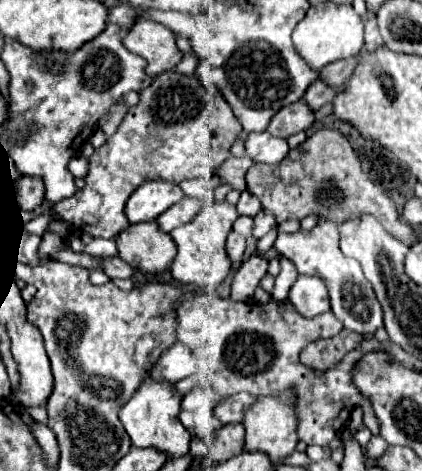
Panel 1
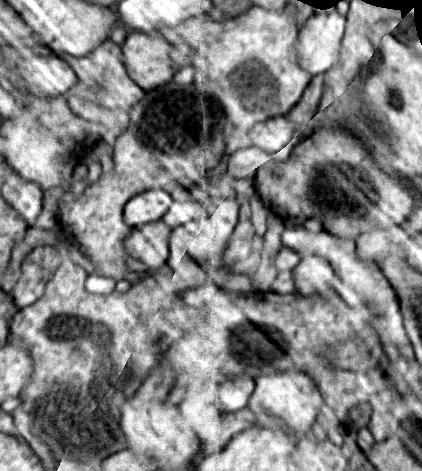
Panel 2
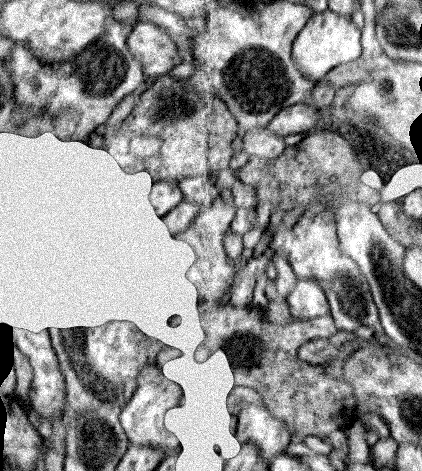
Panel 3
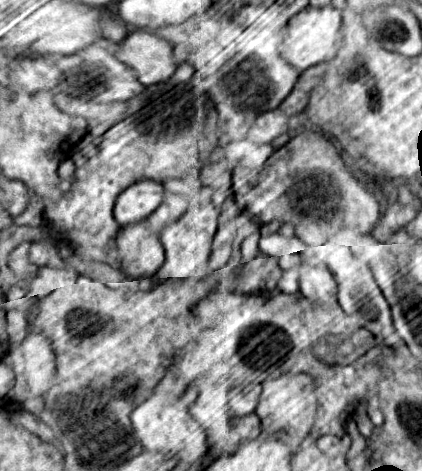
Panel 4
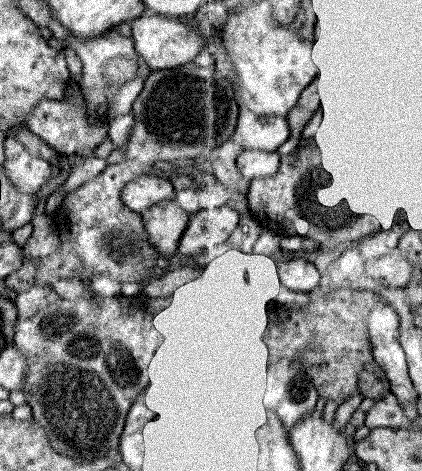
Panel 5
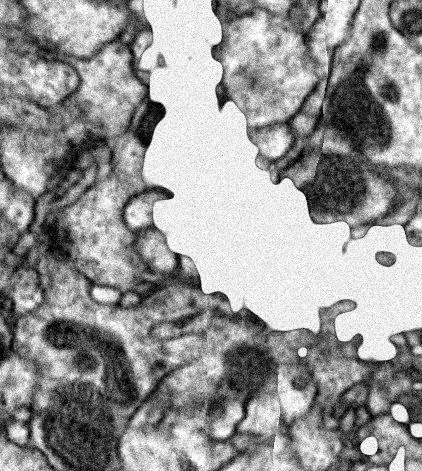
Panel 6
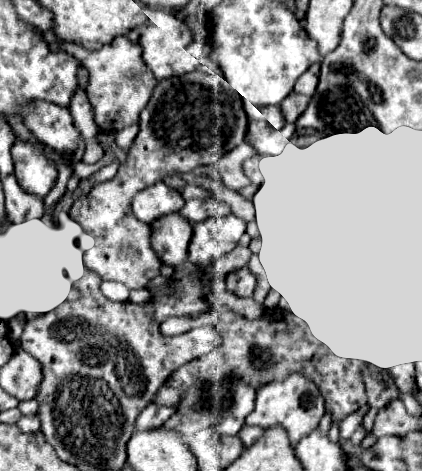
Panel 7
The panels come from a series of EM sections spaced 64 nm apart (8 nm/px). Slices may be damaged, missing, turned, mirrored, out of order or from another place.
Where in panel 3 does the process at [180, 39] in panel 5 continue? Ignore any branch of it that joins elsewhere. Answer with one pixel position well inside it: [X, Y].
[154, 48]

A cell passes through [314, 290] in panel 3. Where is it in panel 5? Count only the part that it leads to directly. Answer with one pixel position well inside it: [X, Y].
[297, 274]

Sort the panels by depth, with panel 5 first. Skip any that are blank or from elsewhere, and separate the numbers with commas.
5, 7, 6, 2, 4, 1, 3

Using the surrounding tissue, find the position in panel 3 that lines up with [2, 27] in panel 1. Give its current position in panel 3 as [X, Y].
[14, 29]

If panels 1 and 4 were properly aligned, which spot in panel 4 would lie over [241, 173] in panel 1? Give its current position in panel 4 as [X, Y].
[226, 173]

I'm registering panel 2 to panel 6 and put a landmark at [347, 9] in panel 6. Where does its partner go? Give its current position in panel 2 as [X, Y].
[333, 34]

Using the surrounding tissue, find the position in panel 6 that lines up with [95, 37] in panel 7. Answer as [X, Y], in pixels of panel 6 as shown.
[85, 43]

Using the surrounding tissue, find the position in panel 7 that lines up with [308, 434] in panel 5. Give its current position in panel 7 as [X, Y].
[316, 442]

